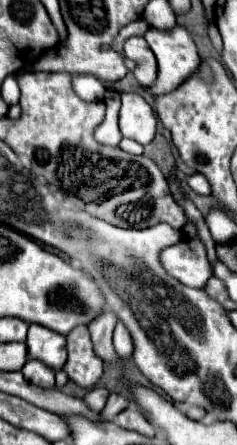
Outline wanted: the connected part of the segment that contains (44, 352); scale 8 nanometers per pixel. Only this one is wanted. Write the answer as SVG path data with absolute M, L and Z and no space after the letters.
M30 324L28 330L28 356L46 362L48 366L60 370L66 362L66 336L56 334L40 324Z

